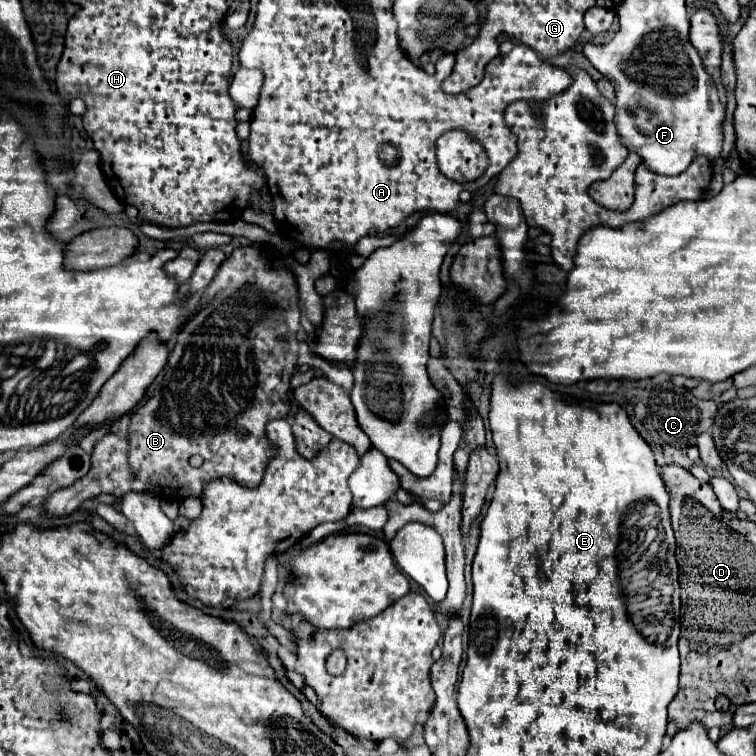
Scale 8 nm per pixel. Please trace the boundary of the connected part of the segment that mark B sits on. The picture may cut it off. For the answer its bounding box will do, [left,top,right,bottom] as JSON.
[43,246,299,516]

